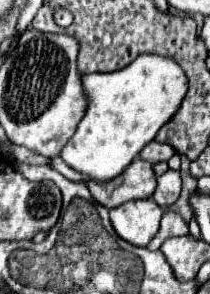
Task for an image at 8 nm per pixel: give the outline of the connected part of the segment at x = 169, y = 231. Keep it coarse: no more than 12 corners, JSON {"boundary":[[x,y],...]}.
{"boundary":[[173,211],[165,212],[161,228],[147,244],[159,250],[167,238],[187,236],[187,222]]}

